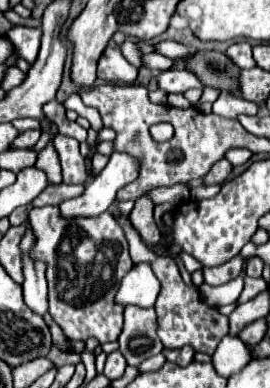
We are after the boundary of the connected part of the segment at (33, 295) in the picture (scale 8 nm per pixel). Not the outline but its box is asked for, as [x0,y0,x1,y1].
[20,227,48,317]

